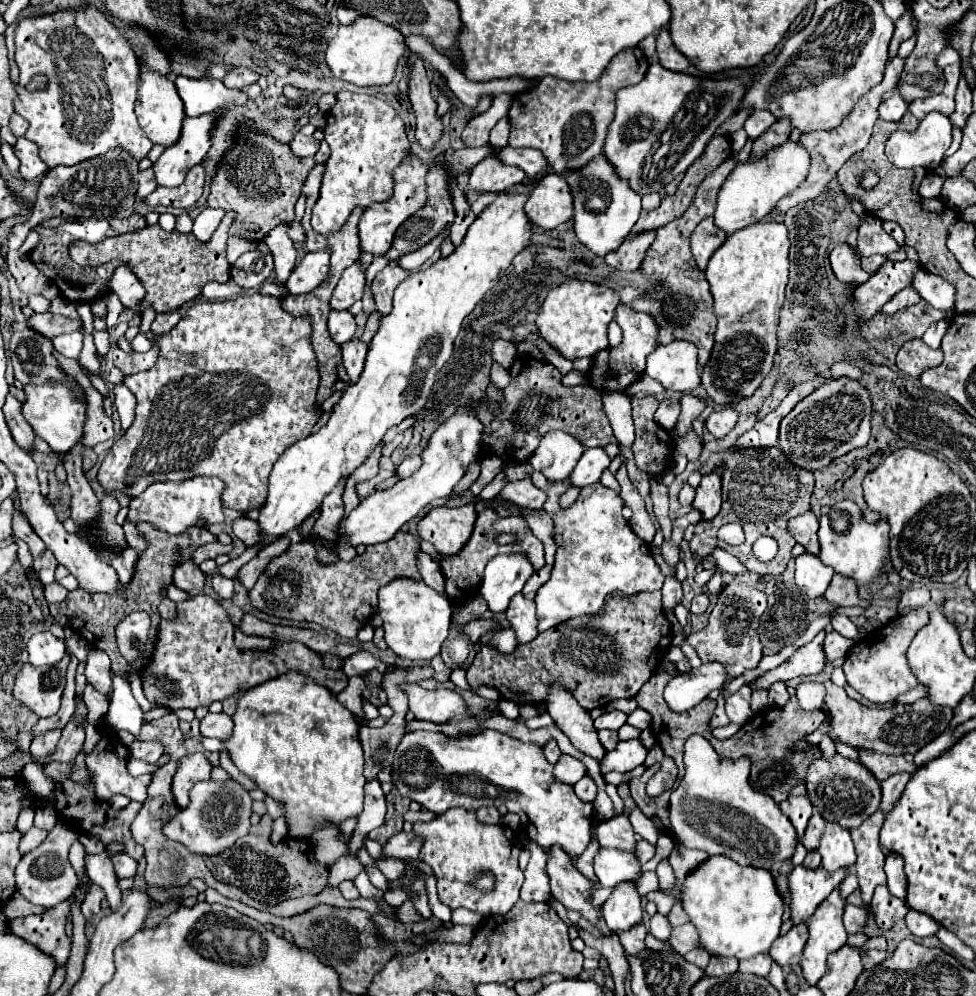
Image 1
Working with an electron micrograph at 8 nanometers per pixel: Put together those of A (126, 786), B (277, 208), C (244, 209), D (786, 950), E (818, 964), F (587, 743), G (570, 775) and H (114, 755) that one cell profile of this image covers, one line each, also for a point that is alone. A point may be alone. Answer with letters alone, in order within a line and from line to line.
A H
B C
D
E
F
G

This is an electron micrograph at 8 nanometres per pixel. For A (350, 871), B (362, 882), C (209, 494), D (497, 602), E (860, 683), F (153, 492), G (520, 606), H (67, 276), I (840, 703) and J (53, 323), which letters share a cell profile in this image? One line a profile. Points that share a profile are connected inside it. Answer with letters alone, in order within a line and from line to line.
A
B
C F
D
E
G
H
I
J

